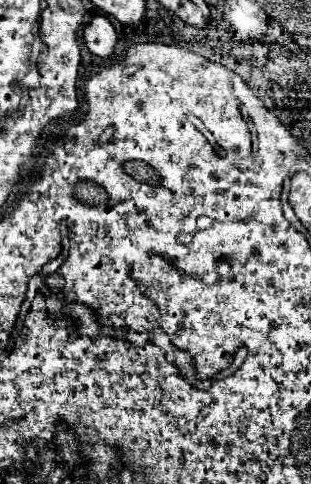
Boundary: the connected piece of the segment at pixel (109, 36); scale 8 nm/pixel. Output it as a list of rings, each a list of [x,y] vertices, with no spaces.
[[[94,16],[92,22],[84,30],[84,40],[92,54],[100,58],[108,58],[114,52],[118,34],[106,16]]]

